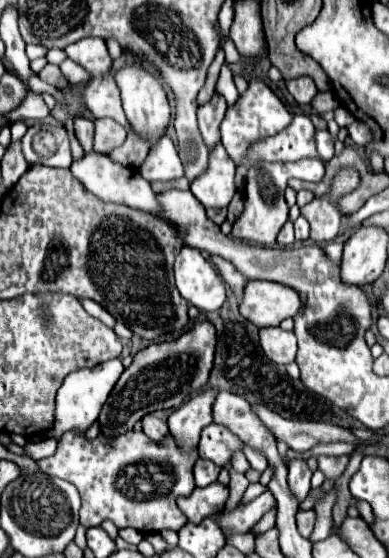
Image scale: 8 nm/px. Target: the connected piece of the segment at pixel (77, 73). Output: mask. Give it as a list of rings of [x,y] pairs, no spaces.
[[[64,60],[60,64],[60,70],[64,72],[64,76],[72,82],[72,84],[82,84],[82,82],[88,82],[90,80],[90,72],[86,72],[82,66],[78,66],[74,60]]]

